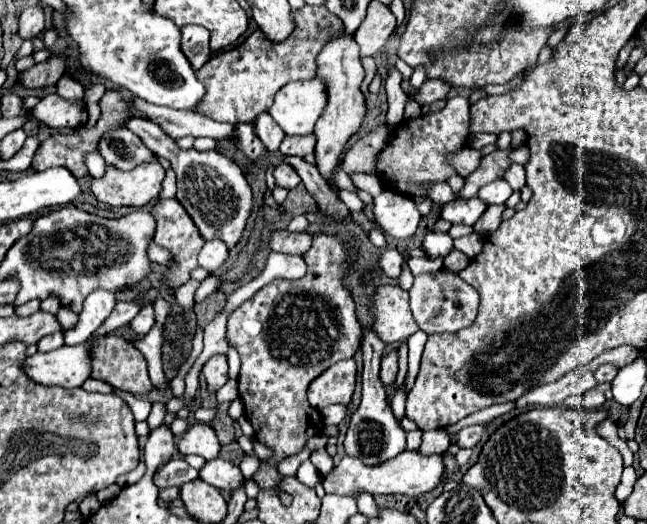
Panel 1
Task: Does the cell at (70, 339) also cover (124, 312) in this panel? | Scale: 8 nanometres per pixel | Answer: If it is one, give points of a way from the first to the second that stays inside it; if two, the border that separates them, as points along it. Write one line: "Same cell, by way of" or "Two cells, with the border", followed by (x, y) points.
Two cells, with the border (92, 337), (95, 331), (98, 331), (102, 324), (111, 316), (118, 301)

